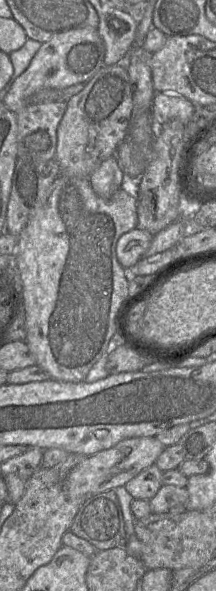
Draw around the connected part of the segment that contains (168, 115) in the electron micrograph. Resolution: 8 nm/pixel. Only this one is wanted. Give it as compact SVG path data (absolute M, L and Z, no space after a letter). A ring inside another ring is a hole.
M156 92L152 102L152 120L156 126L169 120L179 120L187 125L195 109L196 106L182 95Z

